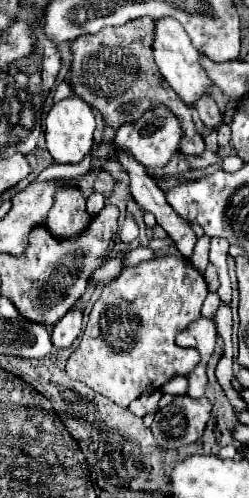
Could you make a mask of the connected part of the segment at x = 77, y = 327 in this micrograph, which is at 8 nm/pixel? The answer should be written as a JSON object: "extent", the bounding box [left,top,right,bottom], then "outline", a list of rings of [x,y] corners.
{"extent":[50,309,82,349],"outline":[[[70,309],[52,329],[50,329],[50,339],[56,349],[66,349],[70,347],[76,337],[82,331],[82,313],[76,309]]]}

